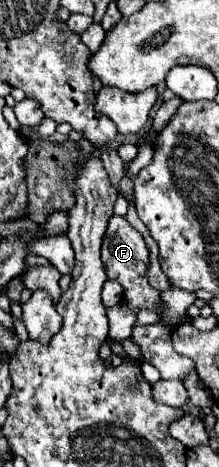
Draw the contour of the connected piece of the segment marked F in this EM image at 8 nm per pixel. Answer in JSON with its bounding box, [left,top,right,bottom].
[101,215,189,327]

